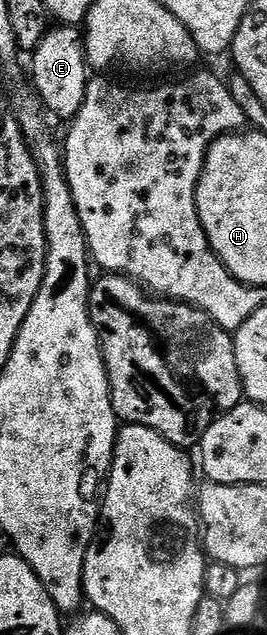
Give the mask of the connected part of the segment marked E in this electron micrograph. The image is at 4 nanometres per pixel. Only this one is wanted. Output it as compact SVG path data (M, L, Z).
M56 24L48 28L45 39L30 54L31 69L29 65L29 77L33 82L33 88L39 104L52 118L60 117L64 123L70 122L81 111L81 103L85 103L85 91L89 80L89 66L87 64L87 50L83 47L83 33L76 26Z

